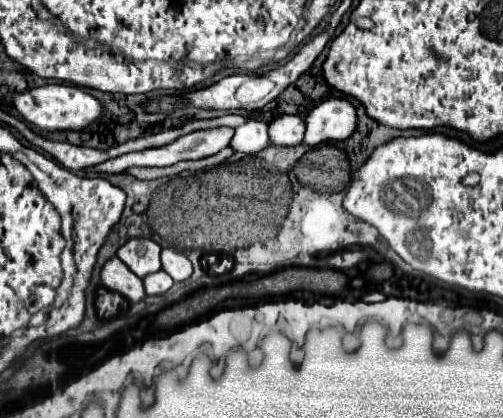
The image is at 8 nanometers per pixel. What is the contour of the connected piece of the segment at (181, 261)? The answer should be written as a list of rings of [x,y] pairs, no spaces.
[[[172,248],[162,250],[162,270],[168,272],[176,282],[184,282],[192,276],[192,264],[190,260]]]

